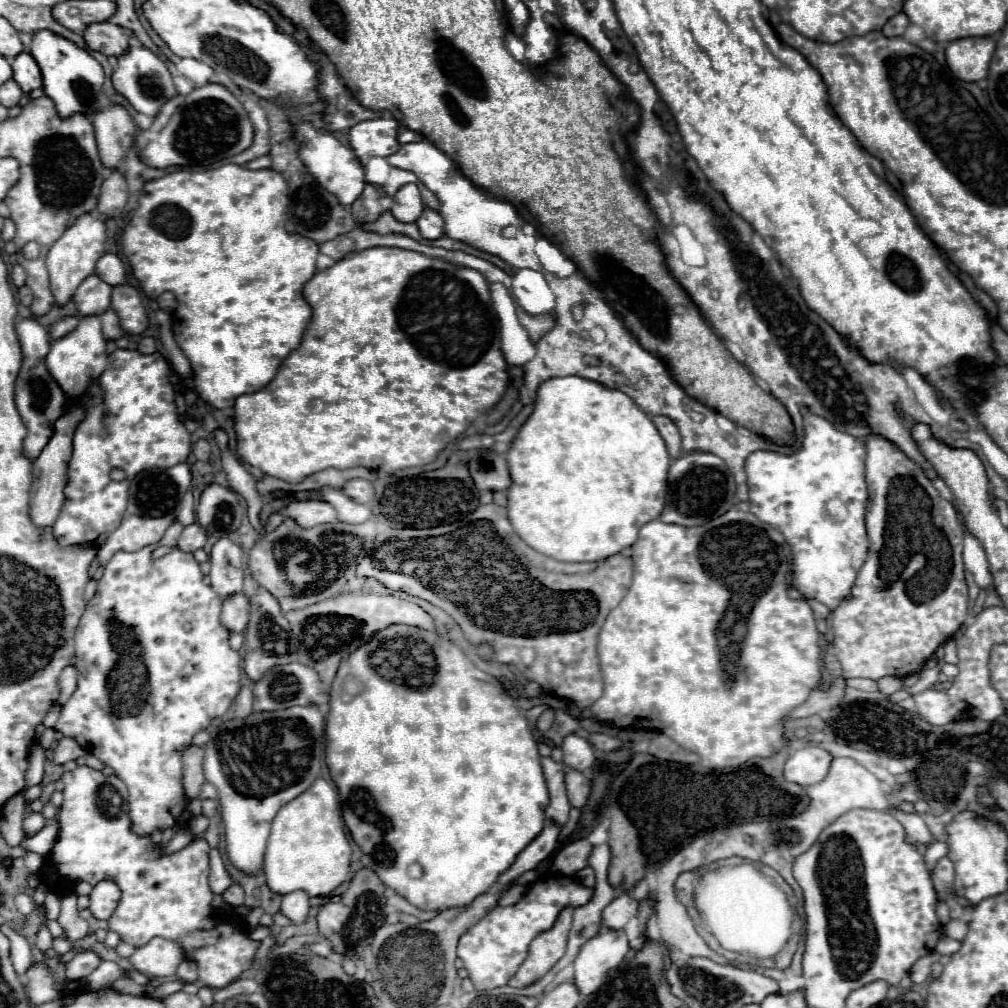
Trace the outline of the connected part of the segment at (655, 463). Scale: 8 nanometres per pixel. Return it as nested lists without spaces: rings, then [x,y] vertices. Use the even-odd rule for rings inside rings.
[[[579,376],[549,378],[539,386],[533,414],[527,418],[527,422],[517,432],[513,444],[507,452],[507,462],[509,462],[509,472],[513,478],[513,484],[507,490],[507,494],[509,494],[507,514],[513,524],[513,530],[521,536],[521,540],[527,546],[531,546],[533,550],[537,550],[545,556],[551,556],[559,562],[599,562],[599,560],[605,560],[605,558],[619,554],[621,550],[633,546],[633,542],[637,540],[639,528],[643,524],[659,518],[659,514],[665,506],[667,472],[671,466],[671,458],[667,454],[667,448],[665,448],[665,442],[663,442],[659,430],[655,430],[655,424],[651,422],[651,418],[645,412],[641,412],[639,406],[635,406],[635,402],[627,394],[623,394],[619,390],[611,390],[611,388],[591,382],[591,380],[583,380]]]

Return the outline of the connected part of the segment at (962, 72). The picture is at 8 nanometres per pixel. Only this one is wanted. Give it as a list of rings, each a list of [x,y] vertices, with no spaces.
[[[991,36],[959,38],[947,44],[945,56],[951,72],[963,82],[979,82],[987,76],[987,66],[995,52]]]

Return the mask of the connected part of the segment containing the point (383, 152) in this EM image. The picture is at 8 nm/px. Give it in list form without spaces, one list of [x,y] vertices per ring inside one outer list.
[[[377,118],[365,120],[351,128],[349,142],[361,162],[367,162],[371,156],[391,156],[401,148],[399,136],[401,124],[395,118]]]

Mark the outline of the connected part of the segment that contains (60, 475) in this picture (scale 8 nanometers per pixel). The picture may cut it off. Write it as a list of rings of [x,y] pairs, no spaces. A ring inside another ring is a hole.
[[[73,406],[65,416],[61,416],[55,424],[55,434],[49,440],[49,444],[45,446],[45,450],[41,452],[41,456],[33,462],[33,484],[31,484],[31,492],[29,492],[29,516],[33,520],[35,526],[39,528],[47,528],[53,526],[59,510],[63,506],[63,486],[65,486],[65,474],[67,474],[67,462],[71,458],[71,440],[73,440],[73,432],[77,422],[83,418],[83,410],[81,406]]]

